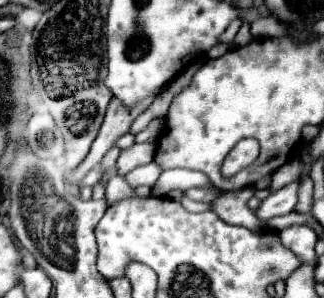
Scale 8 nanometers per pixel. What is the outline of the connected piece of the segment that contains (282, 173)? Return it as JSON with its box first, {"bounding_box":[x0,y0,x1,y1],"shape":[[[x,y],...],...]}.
{"bounding_box":[269,159,303,193],"shape":[[[292,159],[279,168],[272,176],[271,185],[269,187],[271,193],[296,180],[302,168],[303,165],[301,161],[297,159]]]}

